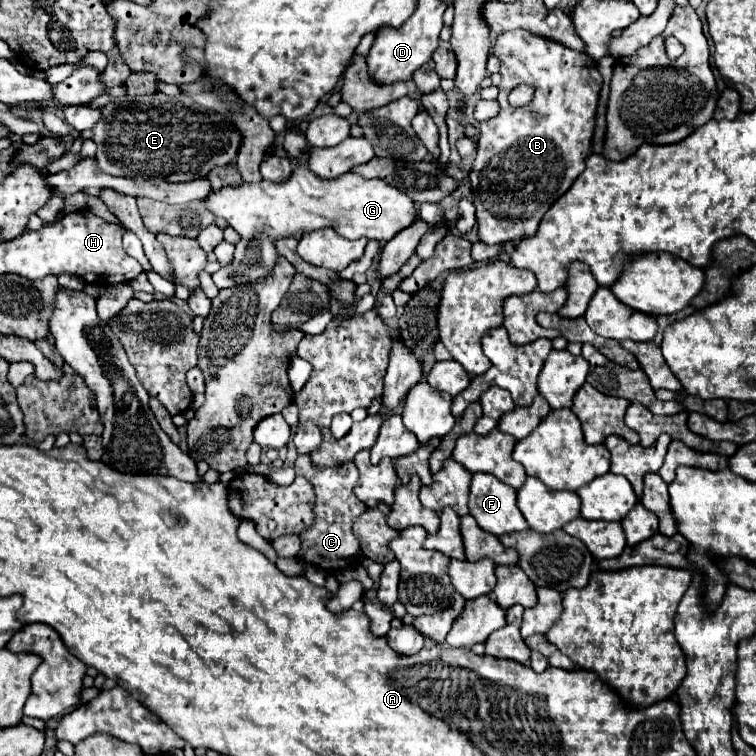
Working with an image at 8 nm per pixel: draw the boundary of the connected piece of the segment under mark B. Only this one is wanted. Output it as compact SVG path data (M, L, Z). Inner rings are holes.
M509 30L497 36L493 54L501 58L499 74L503 80L497 98L501 110L495 118L481 122L477 154L469 172L477 208L477 232L483 244L517 242L533 236L543 214L585 170L603 82L595 62L585 52L569 50L567 46L525 30ZM523 82L535 88L533 102L525 108L513 108L507 102L507 94ZM501 188L517 188L517 214L515 208L507 206L511 218L493 214L487 208L487 200L501 194Z

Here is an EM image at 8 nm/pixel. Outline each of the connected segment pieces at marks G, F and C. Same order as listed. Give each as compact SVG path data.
M297 166L285 182L241 182L211 190L201 202L211 214L227 220L241 236L233 260L213 274L213 282L221 290L267 278L279 258L275 248L277 238L299 238L313 230L333 228L339 236L349 240L365 236L369 240L387 242L415 220L411 198L395 186L383 180L367 180L355 172L325 180L317 178L307 166Z
M473 474L469 510L477 524L495 536L529 528L517 508L515 490L491 474Z
M299 454L295 460L295 472L305 476L317 494L315 500L315 524L301 534L301 554L303 562L315 564L327 572L343 570L355 562L359 562L359 542L351 530L357 516L361 516L367 506L355 496L355 484L359 480L359 472L355 464L343 464L339 468L325 468L317 470L311 466L311 458L307 454Z

